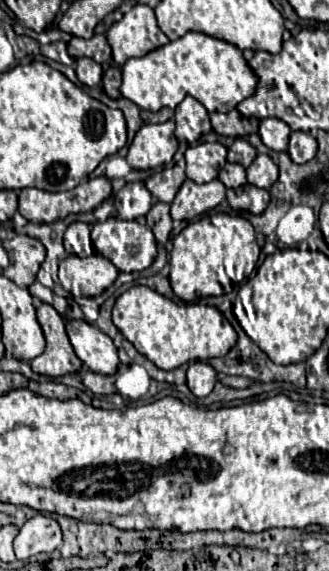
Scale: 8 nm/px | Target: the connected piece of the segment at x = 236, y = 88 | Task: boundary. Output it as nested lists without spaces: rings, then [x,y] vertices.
[[[187,32],[179,40],[151,50],[141,58],[129,58],[121,70],[121,96],[135,102],[139,108],[153,112],[163,106],[175,108],[185,96],[197,98],[209,112],[227,112],[255,90],[255,76],[241,50],[201,32]]]

